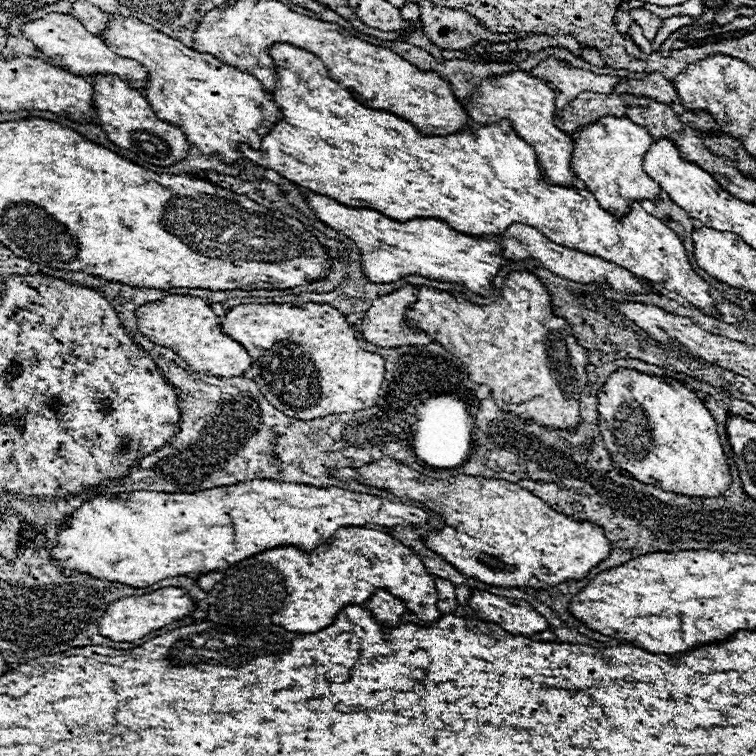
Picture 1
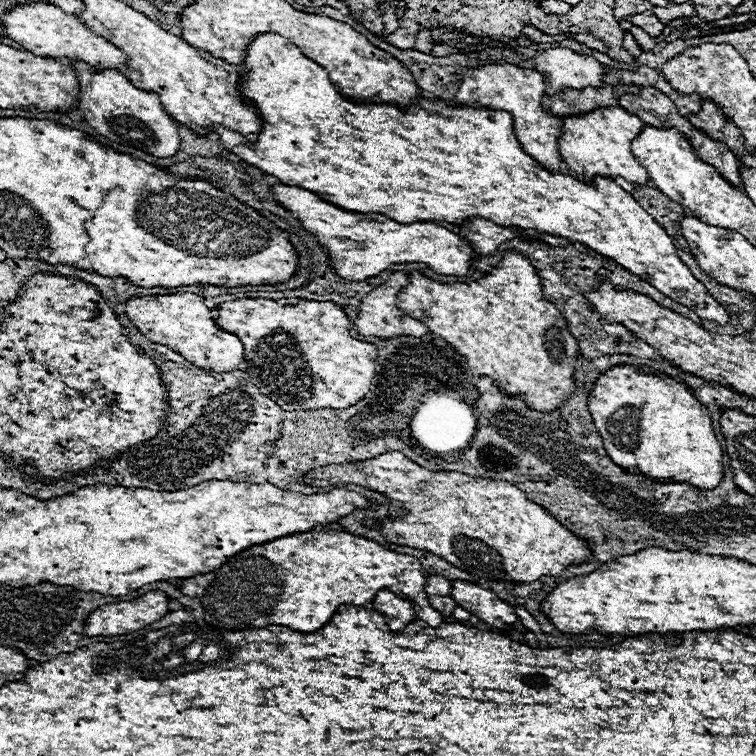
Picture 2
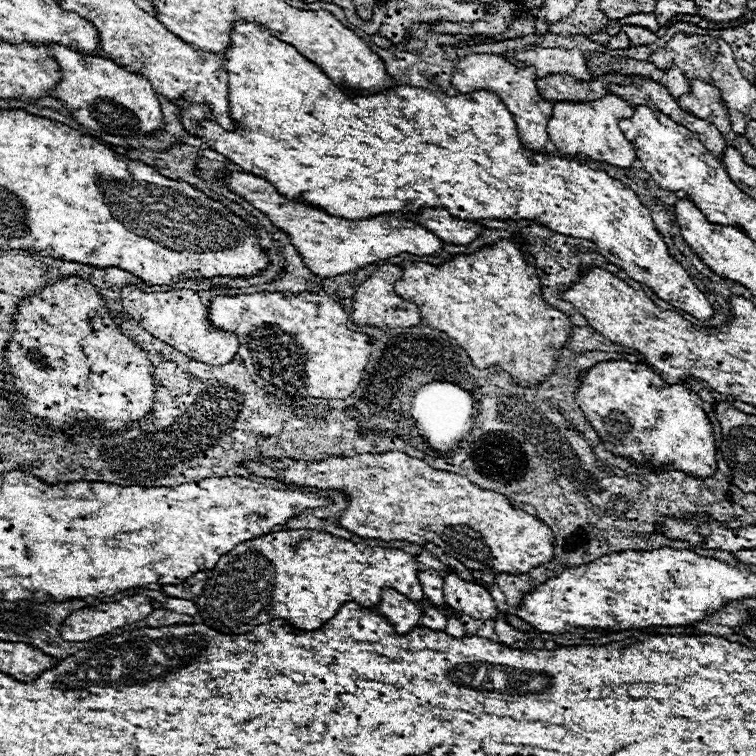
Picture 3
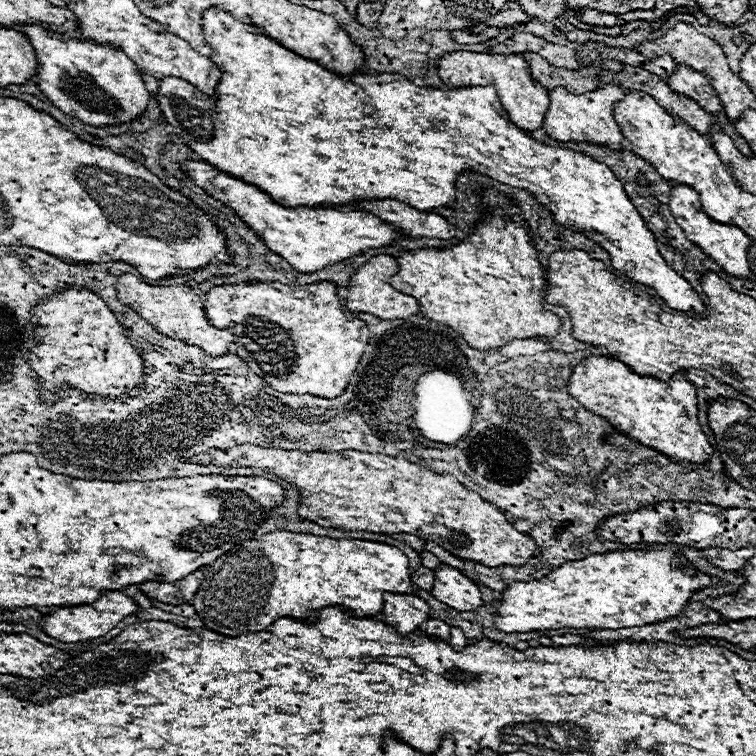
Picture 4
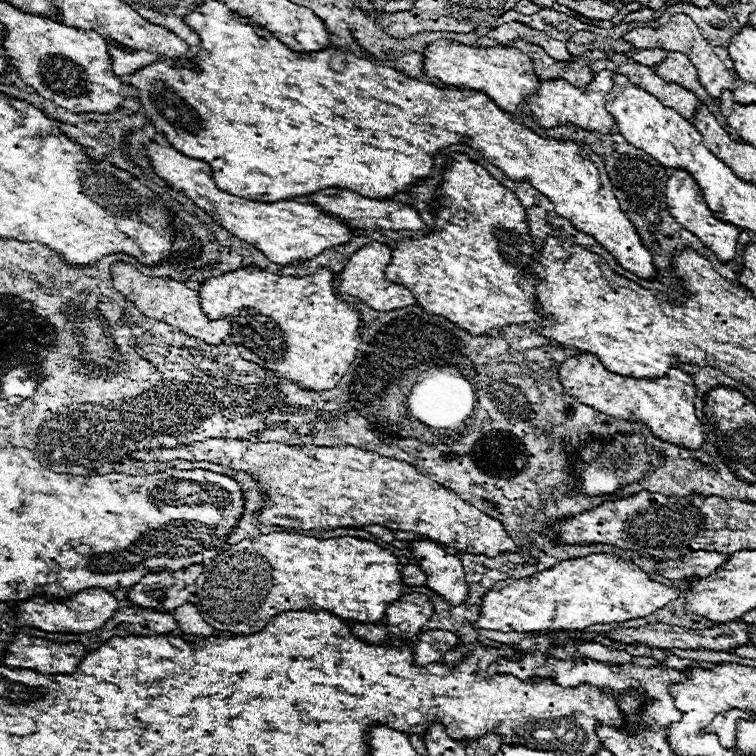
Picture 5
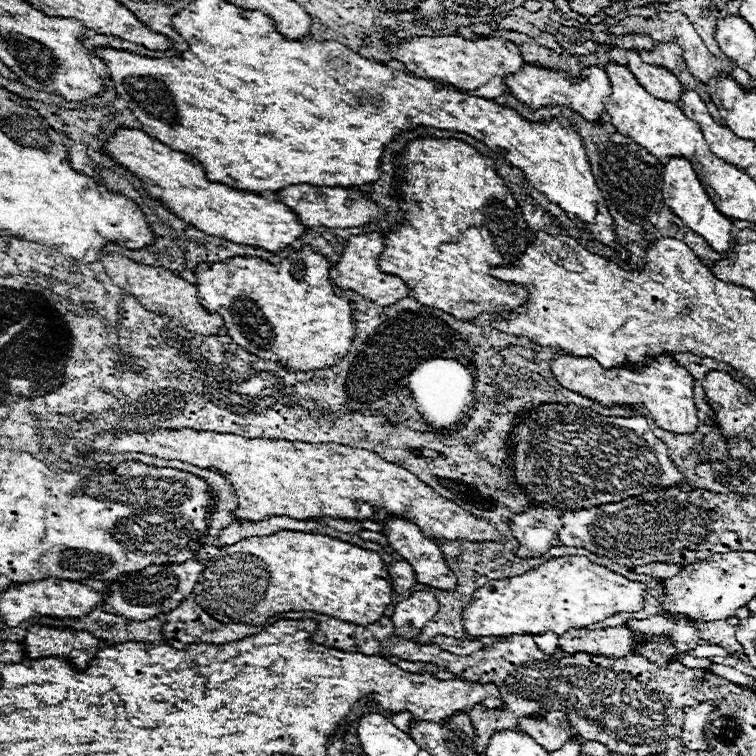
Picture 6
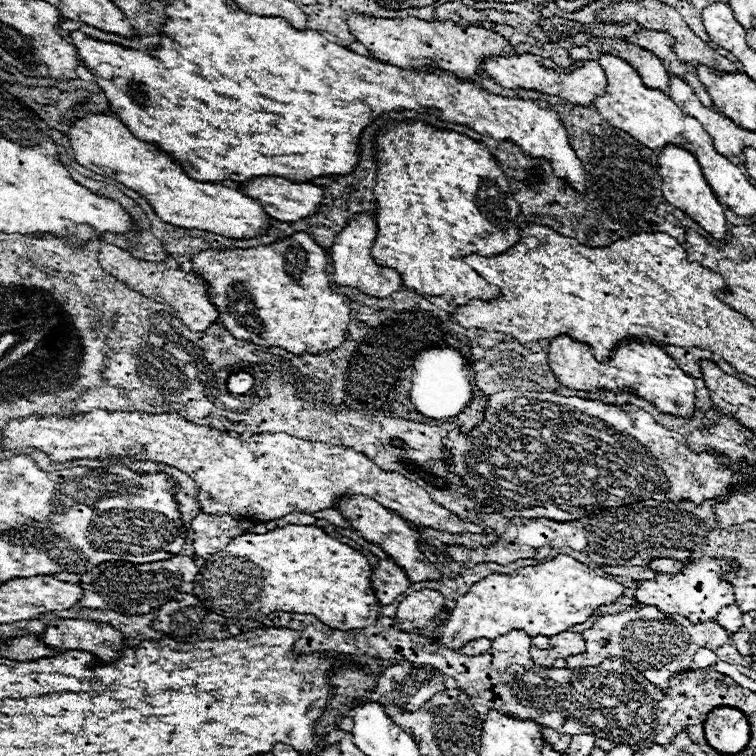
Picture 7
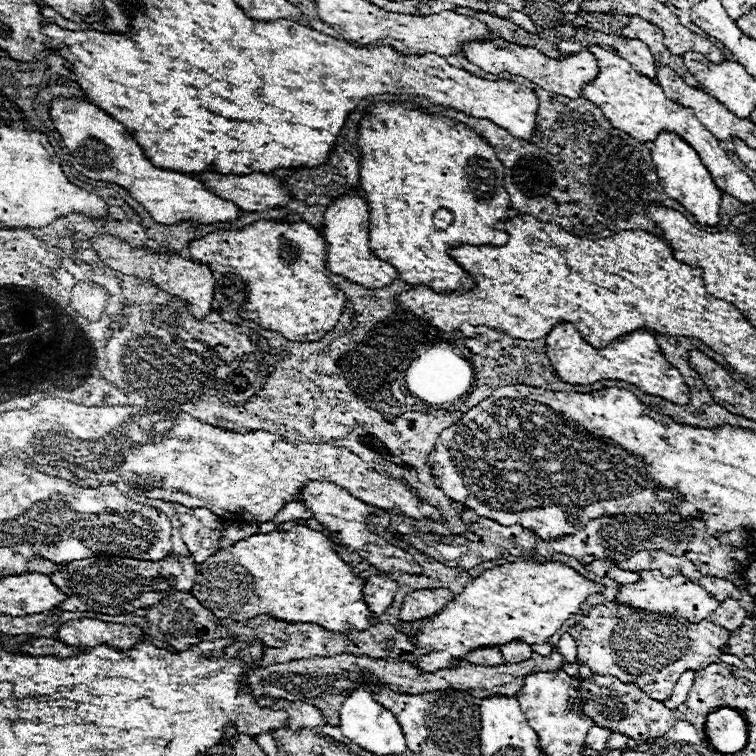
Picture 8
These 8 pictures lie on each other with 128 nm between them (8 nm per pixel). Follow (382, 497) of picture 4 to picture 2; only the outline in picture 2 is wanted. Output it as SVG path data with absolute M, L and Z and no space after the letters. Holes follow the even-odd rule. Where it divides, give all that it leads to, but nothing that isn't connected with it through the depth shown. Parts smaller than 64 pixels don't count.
M386 452L370 460L322 466L308 472L304 480L316 488L334 486L336 482L356 484L368 490L376 490L390 500L402 502L408 510L406 518L386 518L382 522L382 532L388 542L428 550L444 558L448 564L478 578L490 578L496 582L534 582L542 576L560 576L564 568L588 562L592 556L592 548L588 546L586 538L576 538L546 508L528 500L528 496L514 484L506 480L474 478L460 472L430 472L408 460L402 452Z

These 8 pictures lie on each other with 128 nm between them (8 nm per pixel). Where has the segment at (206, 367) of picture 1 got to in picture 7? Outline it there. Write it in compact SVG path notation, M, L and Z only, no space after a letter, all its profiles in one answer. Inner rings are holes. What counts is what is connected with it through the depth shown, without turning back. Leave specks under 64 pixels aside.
M102 244L100 246L100 254L98 254L100 266L114 276L116 280L120 280L122 284L126 284L130 290L140 292L142 296L154 300L154 302L164 302L170 304L176 310L176 316L194 332L204 332L208 330L212 324L218 324L218 310L214 308L214 304L210 304L208 296L206 296L206 282L198 280L194 274L186 274L180 268L172 268L172 264L166 262L146 262L146 260L138 260L134 256L130 256L126 250L114 246L114 244Z

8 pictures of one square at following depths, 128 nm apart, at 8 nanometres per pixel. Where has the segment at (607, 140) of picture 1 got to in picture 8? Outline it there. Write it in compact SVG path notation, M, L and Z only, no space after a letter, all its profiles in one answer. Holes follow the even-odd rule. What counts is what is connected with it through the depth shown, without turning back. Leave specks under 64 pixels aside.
M492 38L490 42L464 44L464 54L472 64L480 66L484 72L490 72L490 74L508 72L512 76L522 76L548 92L562 94L568 98L582 96L582 88L598 76L598 62L594 60L594 54L588 50L580 52L580 54L568 54L562 60L556 60L556 58L544 56L536 48L518 46L518 44L510 44L506 40L500 40L500 38Z

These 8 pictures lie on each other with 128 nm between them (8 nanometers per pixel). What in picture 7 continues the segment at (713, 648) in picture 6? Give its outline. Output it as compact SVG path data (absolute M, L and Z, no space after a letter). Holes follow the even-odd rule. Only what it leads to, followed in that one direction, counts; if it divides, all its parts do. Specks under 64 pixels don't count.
M702 648L702 650L698 650L698 652L694 654L694 660L692 660L690 670L694 670L694 668L702 668L702 666L710 666L710 664L714 664L716 660L718 660L718 656L716 656L712 650Z

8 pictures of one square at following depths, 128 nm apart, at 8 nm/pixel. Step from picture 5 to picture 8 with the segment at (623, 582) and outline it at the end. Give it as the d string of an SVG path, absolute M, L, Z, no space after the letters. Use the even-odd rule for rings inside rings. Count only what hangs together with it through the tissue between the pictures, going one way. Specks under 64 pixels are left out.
M514 562L496 566L468 582L446 608L422 626L414 640L428 654L422 656L422 660L416 660L416 664L422 672L434 672L458 666L452 664L452 658L460 660L466 652L480 646L498 646L510 640L542 644L554 636L568 618L580 612L590 594L602 592L602 584L580 576L574 568L562 562Z

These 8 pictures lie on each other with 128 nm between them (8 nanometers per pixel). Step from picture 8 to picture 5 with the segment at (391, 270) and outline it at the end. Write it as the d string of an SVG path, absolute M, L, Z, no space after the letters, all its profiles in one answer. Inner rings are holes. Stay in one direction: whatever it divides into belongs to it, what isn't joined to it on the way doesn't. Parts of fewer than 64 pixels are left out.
M372 242L372 244L366 244L364 248L360 248L346 264L344 272L340 274L340 288L338 292L340 294L348 294L348 296L356 296L360 298L366 306L378 310L378 312L390 312L390 310L396 310L396 308L406 308L406 306L414 306L416 300L414 300L414 294L404 288L404 286L398 286L398 284L392 284L386 280L386 266L390 264L390 248L380 244L380 242Z

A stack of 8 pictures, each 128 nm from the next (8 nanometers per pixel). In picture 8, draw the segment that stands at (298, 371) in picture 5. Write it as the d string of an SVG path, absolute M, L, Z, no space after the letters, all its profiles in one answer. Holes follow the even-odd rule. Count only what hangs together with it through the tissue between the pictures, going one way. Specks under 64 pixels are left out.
M260 220L252 226L246 226L236 232L210 232L202 238L190 242L190 256L194 262L206 264L216 280L214 284L214 300L218 302L218 312L226 322L252 320L258 326L280 332L290 342L316 342L326 332L330 332L338 318L344 312L346 296L340 288L336 288L326 274L326 246L324 238L316 228L306 222L294 224L276 224Z

